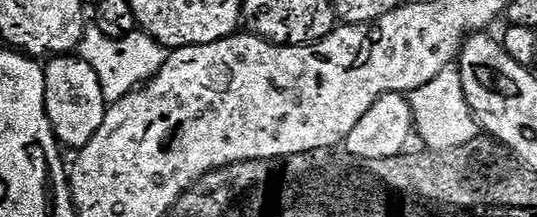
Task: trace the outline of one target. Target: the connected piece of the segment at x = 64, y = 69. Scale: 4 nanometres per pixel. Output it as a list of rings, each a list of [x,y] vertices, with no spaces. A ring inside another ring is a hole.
[[[59,55],[45,63],[44,88],[47,97],[53,98],[58,92],[58,86],[64,86],[64,94],[58,94],[54,100],[58,104],[70,104],[68,118],[57,119],[56,133],[59,143],[81,150],[87,148],[93,141],[108,116],[108,103],[103,94],[98,74],[94,68],[78,56]]]

